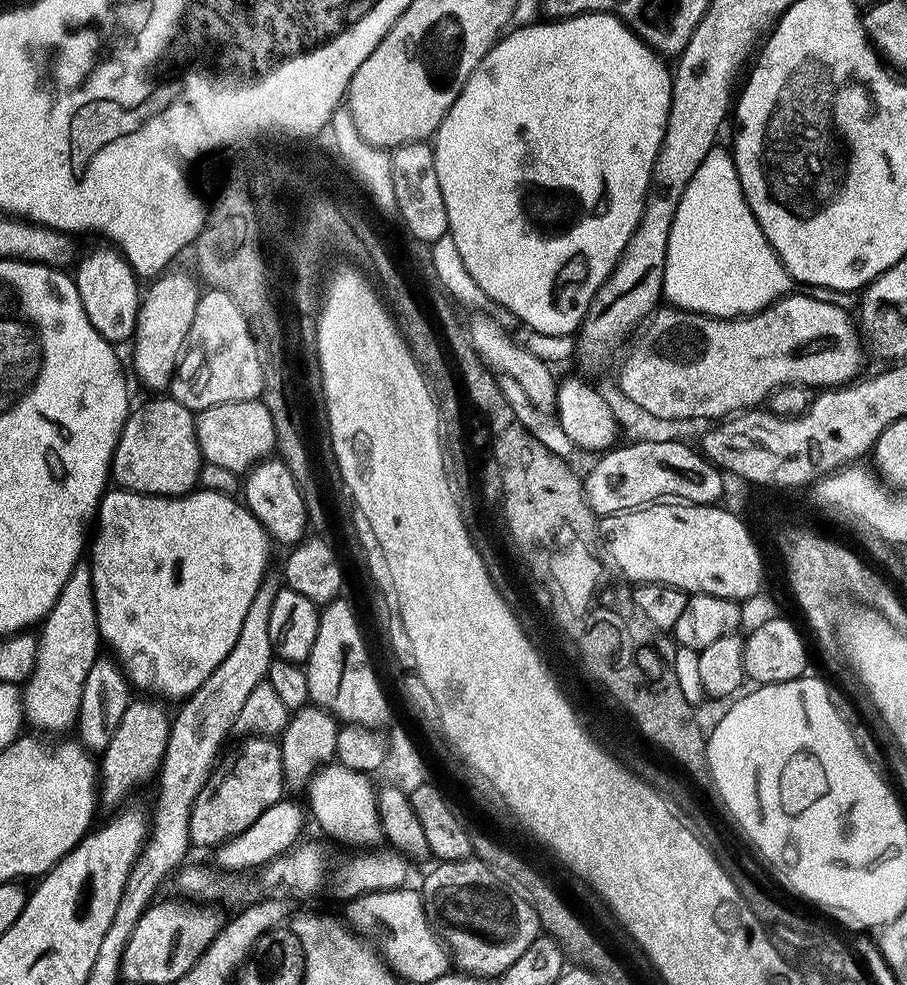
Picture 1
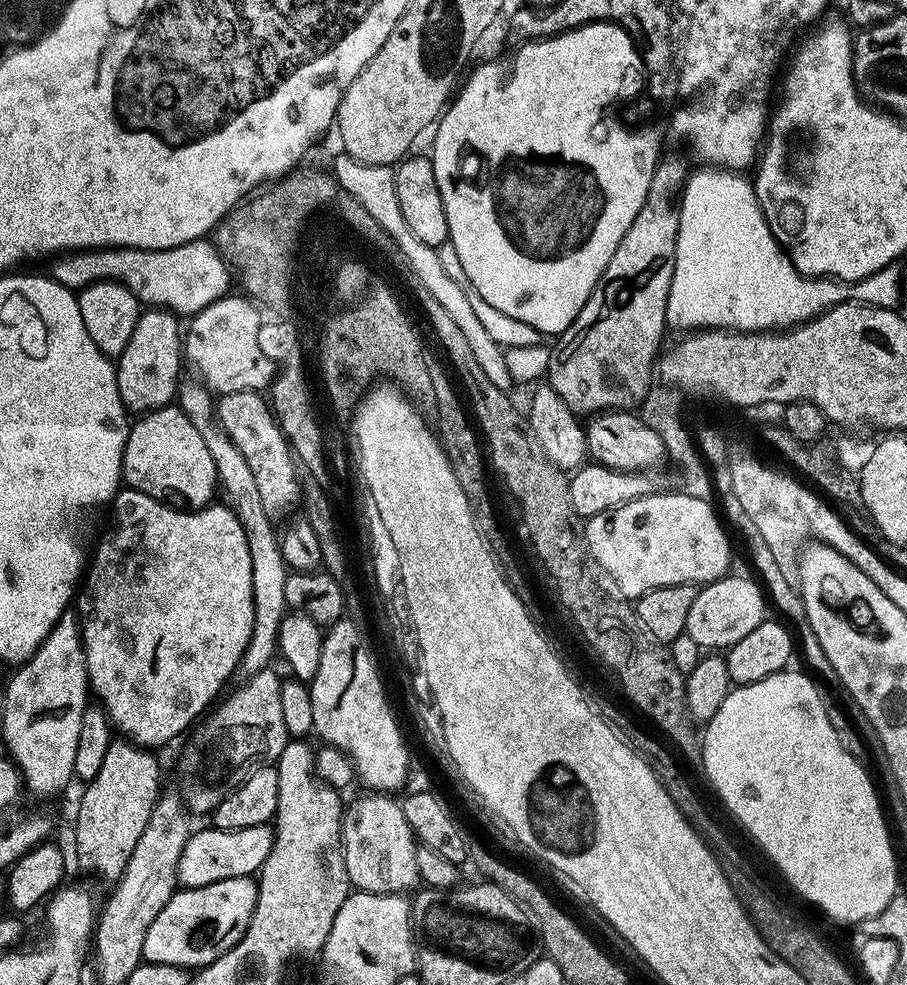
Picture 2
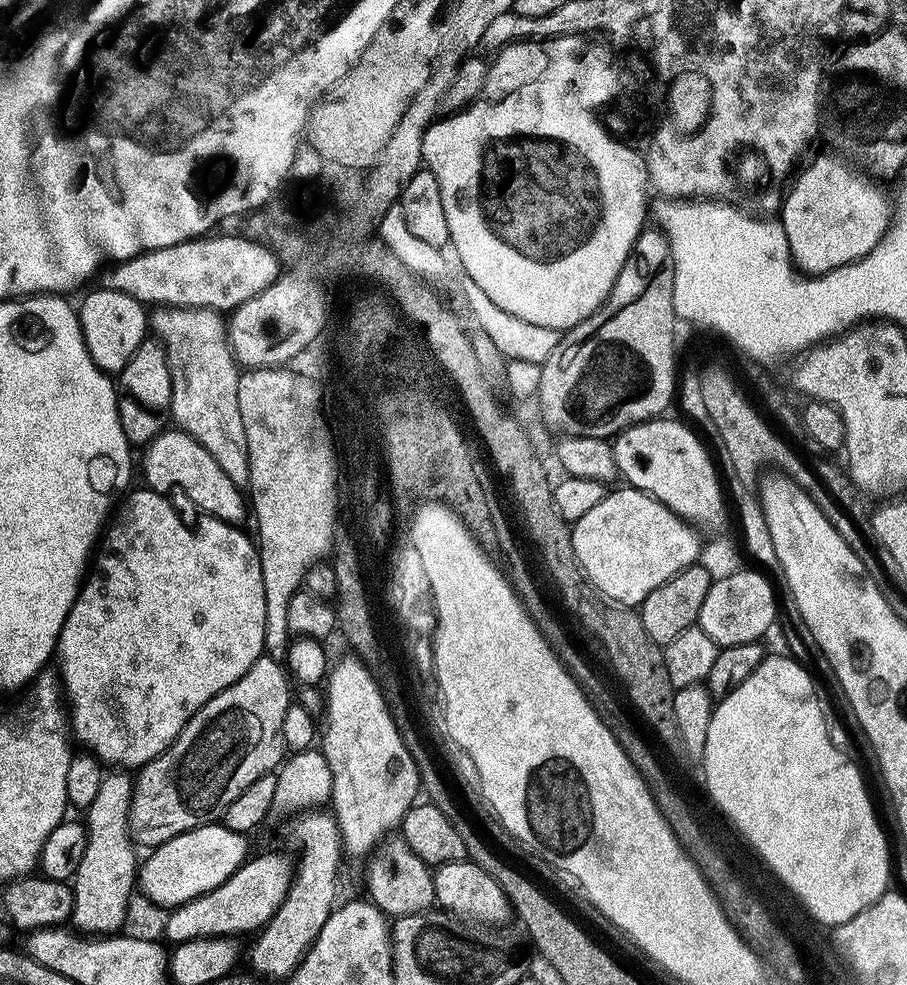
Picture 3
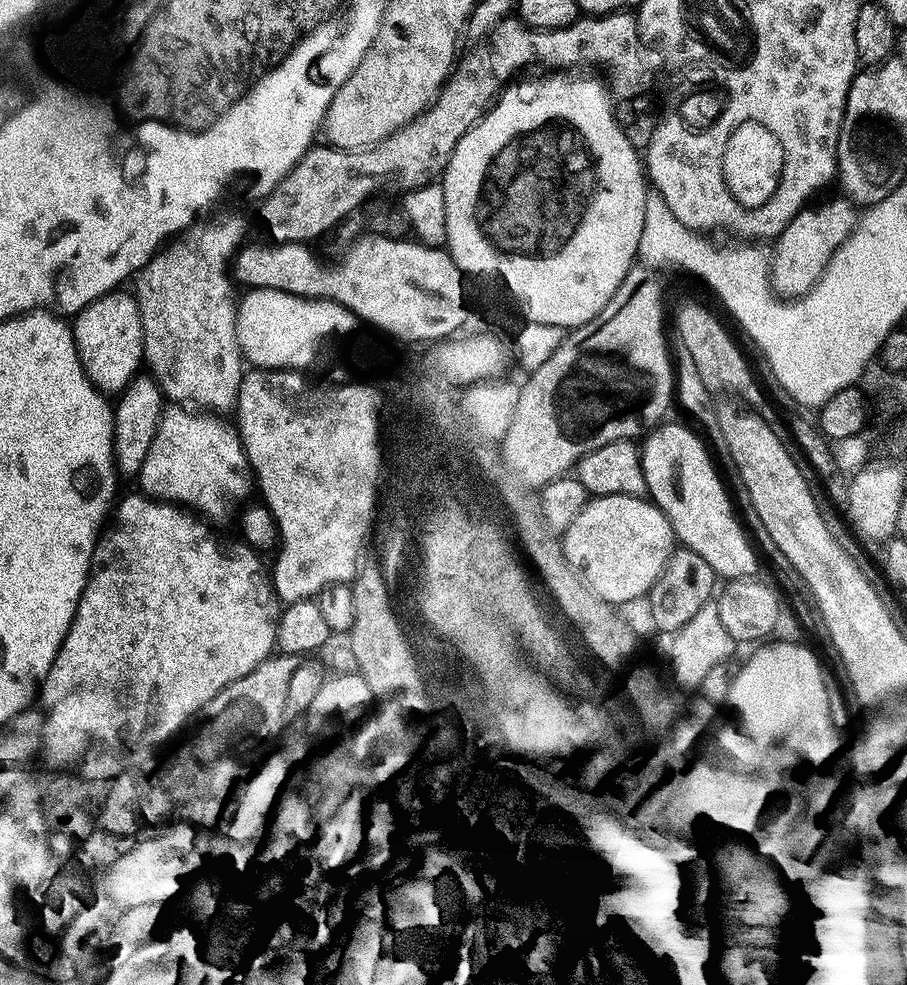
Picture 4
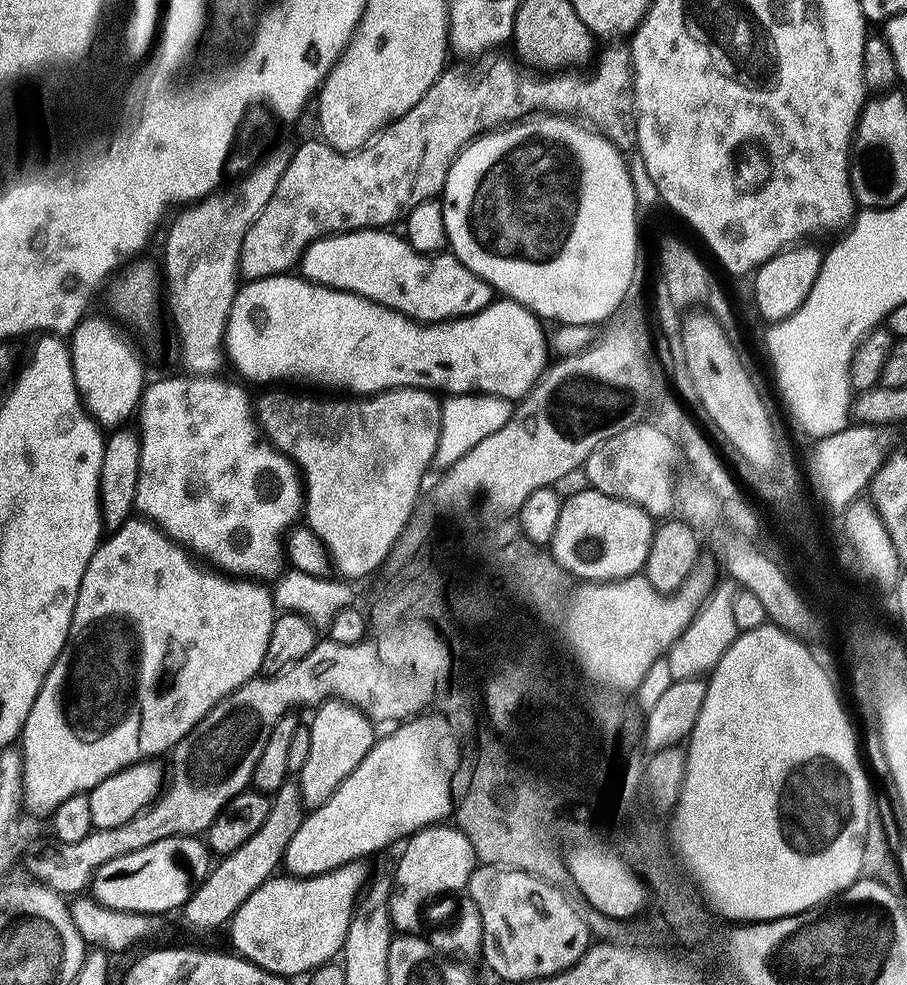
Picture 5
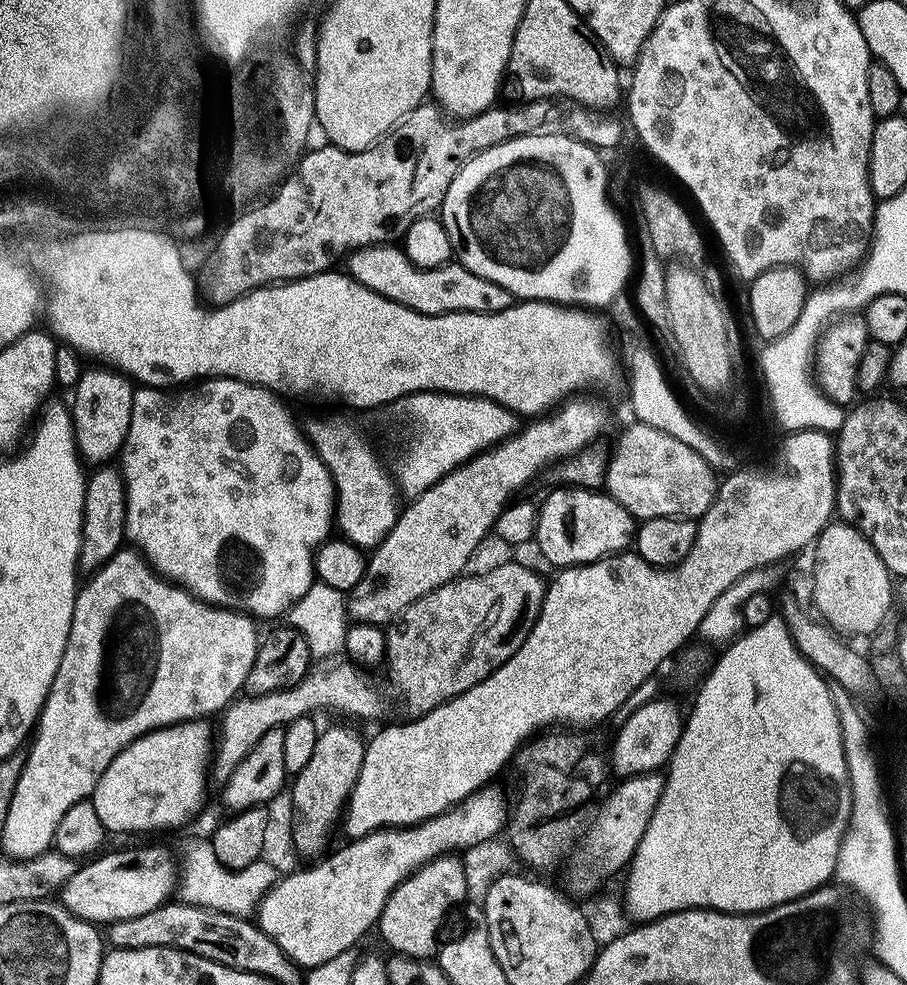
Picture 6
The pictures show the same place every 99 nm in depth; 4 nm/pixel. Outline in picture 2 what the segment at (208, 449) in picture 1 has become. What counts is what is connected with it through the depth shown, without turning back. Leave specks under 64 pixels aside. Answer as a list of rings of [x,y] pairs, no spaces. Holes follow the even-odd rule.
[[[225,392],[216,404],[216,419],[234,446],[242,450],[242,458],[246,460],[246,466],[250,466],[254,482],[258,482],[262,506],[266,506],[269,514],[277,514],[283,508],[297,507],[301,499],[300,484],[295,476],[297,461],[283,430],[277,424],[269,401],[260,392]]]

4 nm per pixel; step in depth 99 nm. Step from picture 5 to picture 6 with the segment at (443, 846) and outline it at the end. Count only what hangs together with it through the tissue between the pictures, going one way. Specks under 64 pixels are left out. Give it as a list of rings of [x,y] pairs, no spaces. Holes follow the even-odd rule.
[[[455,855],[437,856],[436,859],[423,864],[418,871],[407,876],[402,883],[386,898],[382,906],[382,914],[378,921],[378,933],[384,939],[384,944],[397,956],[413,956],[415,960],[426,960],[435,957],[438,952],[438,939],[440,923],[448,912],[451,904],[456,904],[460,899],[468,896],[466,876],[463,873],[461,861]]]

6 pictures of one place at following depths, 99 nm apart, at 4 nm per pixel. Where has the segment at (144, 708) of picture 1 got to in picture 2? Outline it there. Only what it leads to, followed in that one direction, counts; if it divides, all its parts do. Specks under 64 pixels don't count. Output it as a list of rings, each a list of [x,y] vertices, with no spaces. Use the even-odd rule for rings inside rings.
[[[127,738],[113,739],[97,777],[83,785],[84,793],[76,808],[76,860],[86,871],[97,872],[102,879],[115,882],[126,870],[126,862],[130,862],[130,854],[134,854],[134,846],[138,846],[138,838],[142,838],[142,830],[146,830],[146,822],[150,822],[150,814],[162,795],[156,756],[155,751],[141,748]]]

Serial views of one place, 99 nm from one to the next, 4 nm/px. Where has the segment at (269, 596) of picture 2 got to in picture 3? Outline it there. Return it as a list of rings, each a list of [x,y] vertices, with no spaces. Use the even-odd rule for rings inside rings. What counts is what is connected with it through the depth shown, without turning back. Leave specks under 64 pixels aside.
[[[156,306],[150,312],[150,332],[163,346],[170,368],[171,423],[204,446],[231,482],[247,485],[250,458],[242,414],[238,414],[241,369],[228,344],[225,317],[214,308]]]

